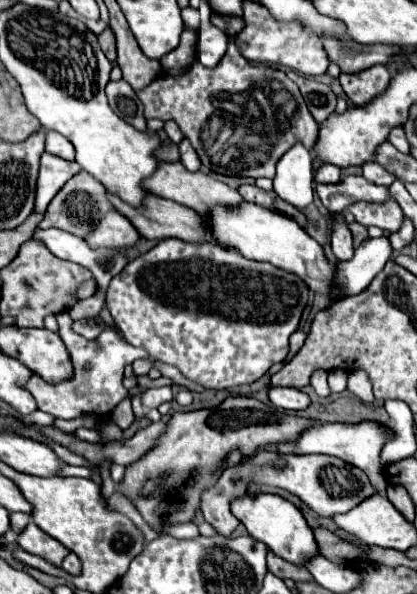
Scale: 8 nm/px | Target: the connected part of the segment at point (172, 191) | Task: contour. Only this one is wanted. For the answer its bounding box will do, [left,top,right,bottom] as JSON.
[141,163,243,217]

